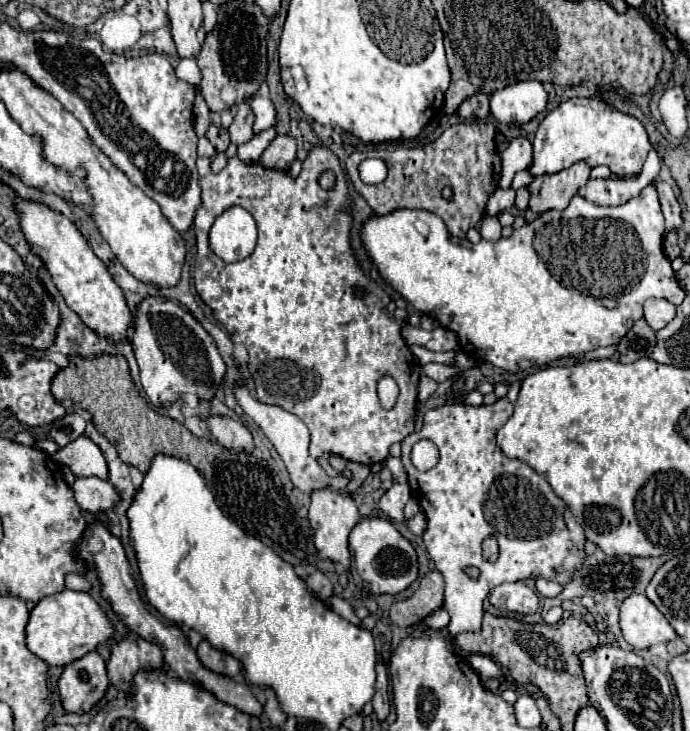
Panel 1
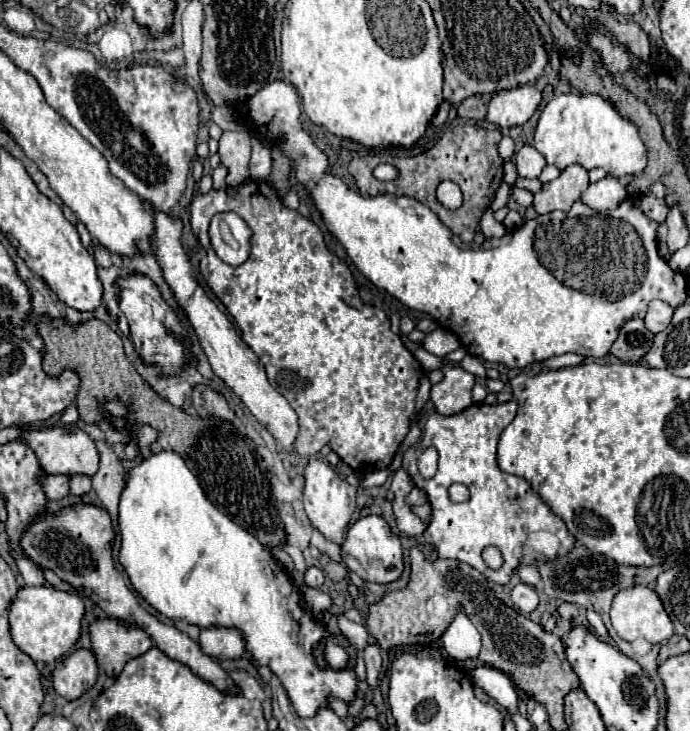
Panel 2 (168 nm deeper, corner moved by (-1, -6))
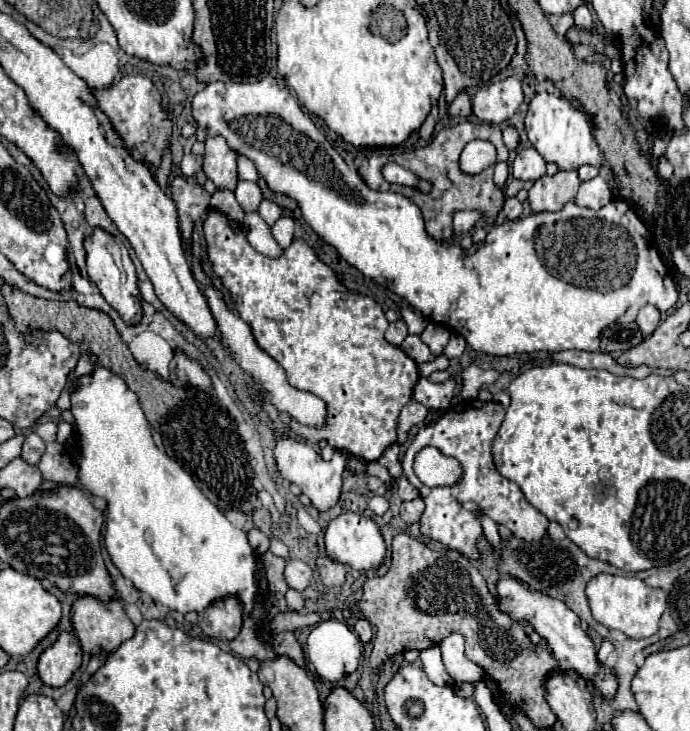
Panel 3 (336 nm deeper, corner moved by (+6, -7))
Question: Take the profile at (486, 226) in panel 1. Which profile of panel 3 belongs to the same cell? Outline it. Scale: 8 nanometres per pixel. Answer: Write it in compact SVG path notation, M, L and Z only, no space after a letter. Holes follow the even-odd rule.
M496 162L496 168L494 168L496 186L504 188L506 186L506 178L508 178L508 166L506 166L506 162Z

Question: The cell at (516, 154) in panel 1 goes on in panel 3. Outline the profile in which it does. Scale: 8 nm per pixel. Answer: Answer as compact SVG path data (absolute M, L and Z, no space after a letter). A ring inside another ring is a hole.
M522 148L518 150L512 162L512 176L518 180L538 180L546 174L546 162L536 152L536 148Z

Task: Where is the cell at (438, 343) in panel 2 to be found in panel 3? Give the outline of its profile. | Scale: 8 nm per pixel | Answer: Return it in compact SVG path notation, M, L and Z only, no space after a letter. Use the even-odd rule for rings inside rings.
M428 322L426 330L420 334L420 338L422 338L422 342L430 348L430 352L432 352L434 356L440 356L440 354L444 352L444 348L446 348L448 340L450 340L450 332L448 332L444 326L440 326L440 324Z

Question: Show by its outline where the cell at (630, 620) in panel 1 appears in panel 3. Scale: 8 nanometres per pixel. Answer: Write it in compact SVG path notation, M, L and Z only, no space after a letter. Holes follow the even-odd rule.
M598 574L588 582L586 588L592 616L610 630L620 630L628 638L648 638L658 632L658 622L666 610L666 592L660 588L650 588L644 580L634 576L610 576Z

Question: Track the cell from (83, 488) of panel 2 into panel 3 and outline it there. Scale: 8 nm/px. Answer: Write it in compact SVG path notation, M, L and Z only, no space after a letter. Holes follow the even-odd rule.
M46 422L40 424L34 430L40 438L44 438L46 442L46 452L38 464L44 480L56 482L60 486L76 486L78 482L78 466L74 466L74 458L66 452L64 446L60 446L54 438L56 434L56 424L54 422Z

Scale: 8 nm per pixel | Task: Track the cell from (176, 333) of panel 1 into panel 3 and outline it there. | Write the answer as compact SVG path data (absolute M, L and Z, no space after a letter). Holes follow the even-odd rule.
M96 228L84 242L86 246L86 268L88 268L88 278L98 286L100 294L104 296L104 300L120 314L120 318L128 324L128 326L136 326L142 320L142 294L138 290L138 276L136 276L136 268L134 262L128 256L126 246L106 234L104 230Z

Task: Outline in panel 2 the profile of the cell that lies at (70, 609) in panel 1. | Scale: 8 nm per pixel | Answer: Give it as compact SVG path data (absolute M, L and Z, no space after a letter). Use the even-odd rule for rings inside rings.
M51 585L21 587L9 603L9 633L13 643L33 661L55 661L65 655L79 639L85 605L77 595L57 591Z

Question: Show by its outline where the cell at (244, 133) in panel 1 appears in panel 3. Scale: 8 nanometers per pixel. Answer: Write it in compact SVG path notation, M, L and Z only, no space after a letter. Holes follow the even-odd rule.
M210 136L206 140L204 154L204 174L216 184L220 190L234 190L238 184L238 154L226 144L224 136Z

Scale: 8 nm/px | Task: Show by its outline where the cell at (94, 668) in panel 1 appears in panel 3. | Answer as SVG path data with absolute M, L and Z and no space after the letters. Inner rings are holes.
M62 632L56 644L42 652L38 660L38 674L46 686L66 686L72 674L82 664L82 648L72 632Z

